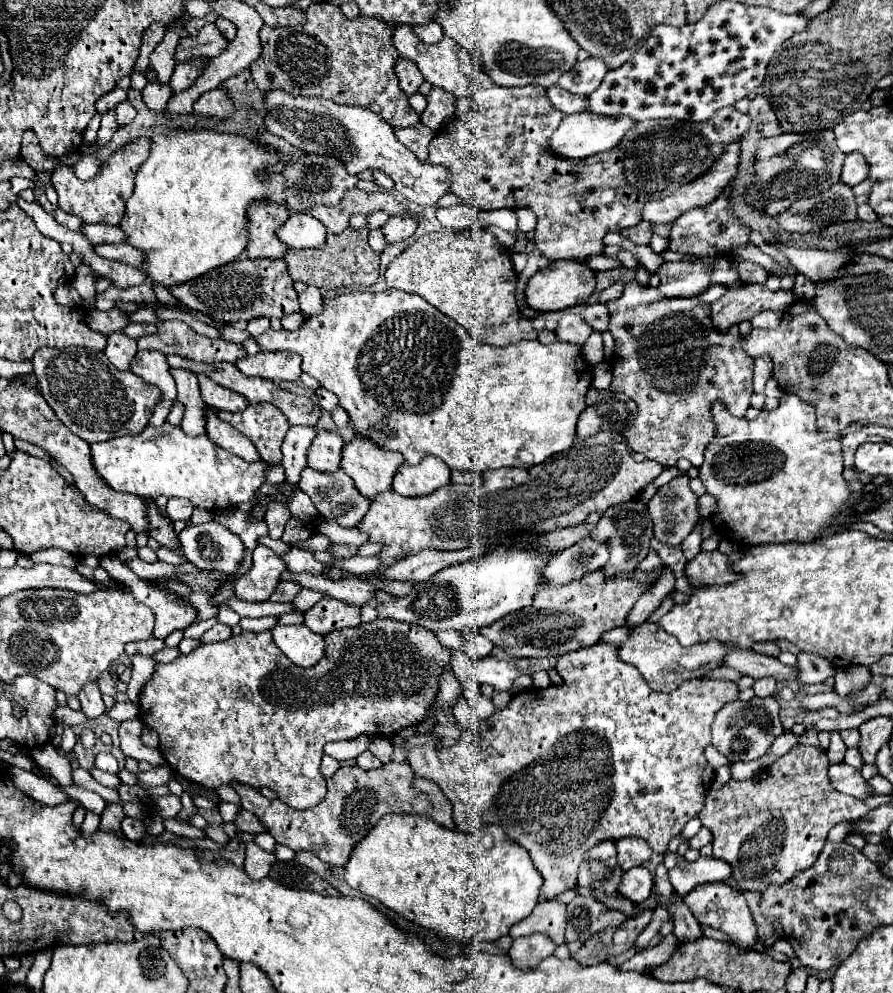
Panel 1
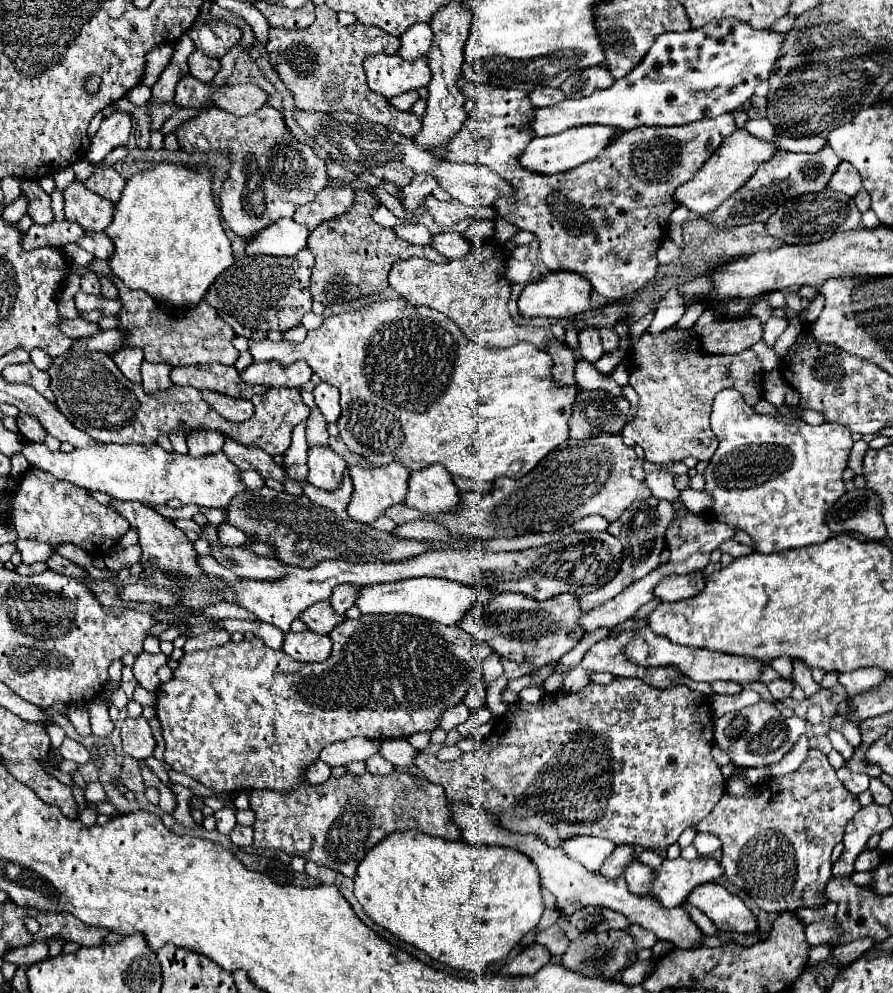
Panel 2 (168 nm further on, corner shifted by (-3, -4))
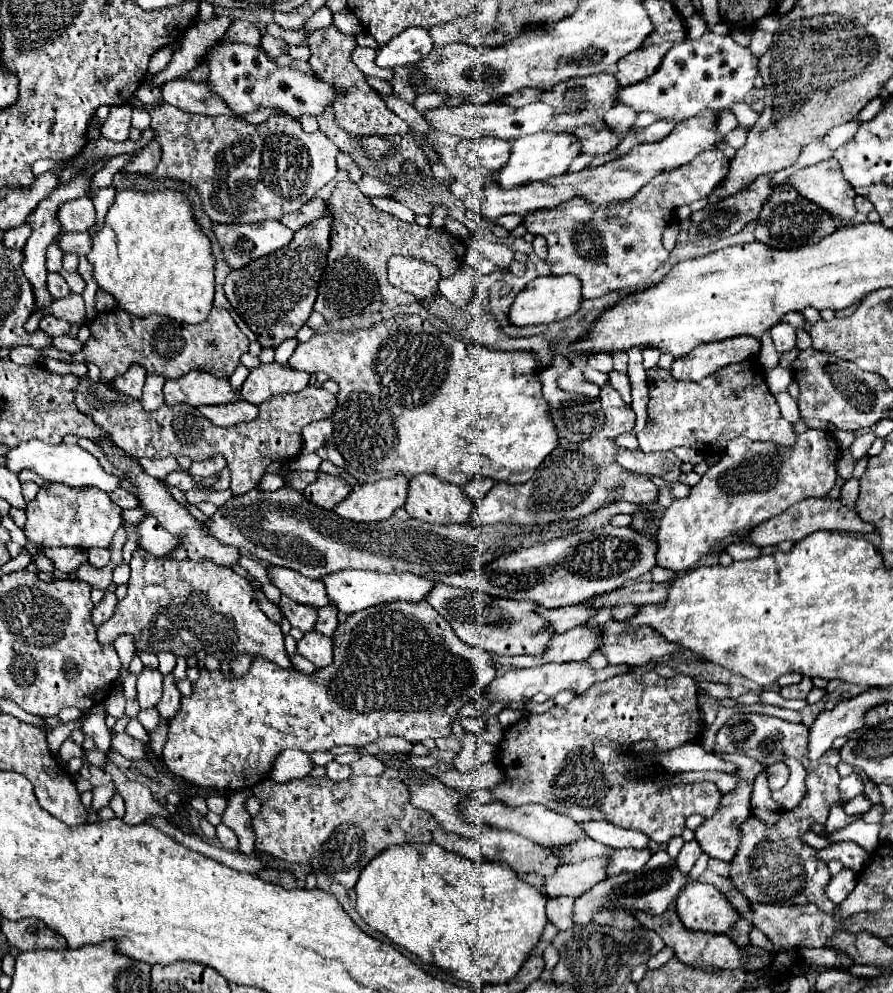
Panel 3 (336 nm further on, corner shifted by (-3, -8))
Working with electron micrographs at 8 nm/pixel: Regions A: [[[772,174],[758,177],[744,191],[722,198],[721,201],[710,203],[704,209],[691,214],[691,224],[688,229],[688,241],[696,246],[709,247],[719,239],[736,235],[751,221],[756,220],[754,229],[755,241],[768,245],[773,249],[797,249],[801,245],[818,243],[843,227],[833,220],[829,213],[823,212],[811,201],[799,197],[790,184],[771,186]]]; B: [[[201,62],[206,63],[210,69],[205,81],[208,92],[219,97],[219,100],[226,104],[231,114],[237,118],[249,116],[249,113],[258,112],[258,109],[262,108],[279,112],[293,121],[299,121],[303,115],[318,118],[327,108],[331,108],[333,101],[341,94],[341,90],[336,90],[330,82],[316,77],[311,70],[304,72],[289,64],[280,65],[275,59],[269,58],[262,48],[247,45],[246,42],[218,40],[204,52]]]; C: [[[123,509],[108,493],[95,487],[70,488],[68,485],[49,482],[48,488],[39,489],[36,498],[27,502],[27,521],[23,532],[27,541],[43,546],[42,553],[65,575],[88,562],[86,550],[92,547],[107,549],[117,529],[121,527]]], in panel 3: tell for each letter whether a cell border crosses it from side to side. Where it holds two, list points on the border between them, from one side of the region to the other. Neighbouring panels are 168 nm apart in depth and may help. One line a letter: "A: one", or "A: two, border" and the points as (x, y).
A: two, border (779, 187), (775, 188), (762, 202), (756, 219)
B: one
C: two, border (43, 548), (75, 546), (85, 550)

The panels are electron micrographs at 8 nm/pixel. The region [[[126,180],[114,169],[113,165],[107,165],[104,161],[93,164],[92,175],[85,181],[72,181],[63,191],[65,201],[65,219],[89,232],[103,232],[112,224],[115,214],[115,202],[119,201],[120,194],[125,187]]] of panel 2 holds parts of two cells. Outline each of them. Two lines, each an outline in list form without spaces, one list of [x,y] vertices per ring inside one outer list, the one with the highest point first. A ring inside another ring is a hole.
[[[100,161],[93,164],[92,175],[83,182],[84,186],[93,193],[101,195],[109,201],[118,202],[126,180],[114,169],[113,165]]]
[[[72,181],[63,191],[65,219],[89,232],[103,232],[112,224],[115,202],[93,193],[84,182]]]

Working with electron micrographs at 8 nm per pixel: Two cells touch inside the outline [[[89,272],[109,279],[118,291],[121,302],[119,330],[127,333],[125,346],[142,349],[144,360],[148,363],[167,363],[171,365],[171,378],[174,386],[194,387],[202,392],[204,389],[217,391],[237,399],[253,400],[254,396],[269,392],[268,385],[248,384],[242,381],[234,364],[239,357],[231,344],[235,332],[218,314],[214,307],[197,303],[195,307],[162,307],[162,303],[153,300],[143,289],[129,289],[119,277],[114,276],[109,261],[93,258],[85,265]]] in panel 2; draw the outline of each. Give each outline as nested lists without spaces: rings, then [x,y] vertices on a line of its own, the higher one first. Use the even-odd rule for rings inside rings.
[[[93,258],[85,265],[89,272],[109,279],[118,291],[118,300],[121,302],[119,318],[119,330],[127,333],[125,346],[142,349],[144,360],[148,363],[167,363],[171,367],[205,365],[221,363],[226,366],[234,366],[239,357],[231,344],[235,332],[218,314],[214,307],[197,303],[195,307],[174,307],[173,309],[162,307],[162,303],[153,300],[143,289],[129,289],[119,277],[114,276],[109,261]]]
[[[221,363],[174,367],[171,371],[171,378],[174,386],[194,387],[201,392],[208,389],[237,399],[251,401],[254,396],[269,392],[271,388],[268,385],[245,383],[234,366]]]

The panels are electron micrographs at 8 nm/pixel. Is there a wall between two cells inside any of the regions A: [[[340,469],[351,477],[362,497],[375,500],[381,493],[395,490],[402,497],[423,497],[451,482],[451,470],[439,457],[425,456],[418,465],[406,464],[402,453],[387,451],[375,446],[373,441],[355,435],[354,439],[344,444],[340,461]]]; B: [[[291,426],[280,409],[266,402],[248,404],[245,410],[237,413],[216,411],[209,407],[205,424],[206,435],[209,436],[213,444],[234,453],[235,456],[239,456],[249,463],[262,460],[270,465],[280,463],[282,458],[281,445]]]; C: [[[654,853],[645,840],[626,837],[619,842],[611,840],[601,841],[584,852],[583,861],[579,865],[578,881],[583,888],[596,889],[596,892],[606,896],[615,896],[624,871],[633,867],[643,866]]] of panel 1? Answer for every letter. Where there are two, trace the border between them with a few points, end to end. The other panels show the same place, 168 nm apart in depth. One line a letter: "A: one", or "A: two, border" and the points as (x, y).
A: two, border (405, 464), (394, 473), (392, 489)
B: two, border (217, 411), (215, 413), (220, 420), (225, 420), (232, 424), (251, 441), (262, 459)
C: two, border (615, 842), (616, 864), (623, 871)

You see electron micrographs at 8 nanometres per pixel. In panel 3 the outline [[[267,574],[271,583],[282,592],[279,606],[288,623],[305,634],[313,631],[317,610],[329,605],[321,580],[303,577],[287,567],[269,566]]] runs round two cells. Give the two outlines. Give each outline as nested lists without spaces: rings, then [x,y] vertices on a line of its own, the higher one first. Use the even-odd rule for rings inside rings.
[[[269,566],[267,574],[271,583],[296,603],[309,605],[316,610],[329,605],[326,589],[323,588],[321,580],[303,577],[301,573],[287,567]]]
[[[285,594],[280,597],[279,604],[283,616],[288,619],[288,623],[293,628],[298,628],[305,634],[314,630],[315,621],[317,620],[316,609],[309,607],[309,605],[296,603]]]

